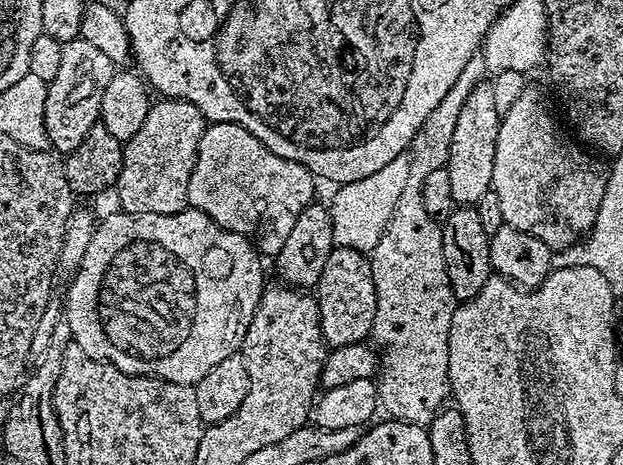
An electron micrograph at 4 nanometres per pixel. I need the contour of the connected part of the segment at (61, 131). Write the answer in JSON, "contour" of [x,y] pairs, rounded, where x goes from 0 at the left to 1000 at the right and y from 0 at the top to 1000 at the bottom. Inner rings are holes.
{"contour":[[[111,86],[98,99],[101,133],[95,140],[95,159],[75,183],[75,219],[72,222],[72,286],[79,299],[77,316],[91,331],[119,327],[140,297],[146,271],[162,256],[165,228],[165,194],[172,194],[172,176],[178,176],[185,140],[146,90]]]}

